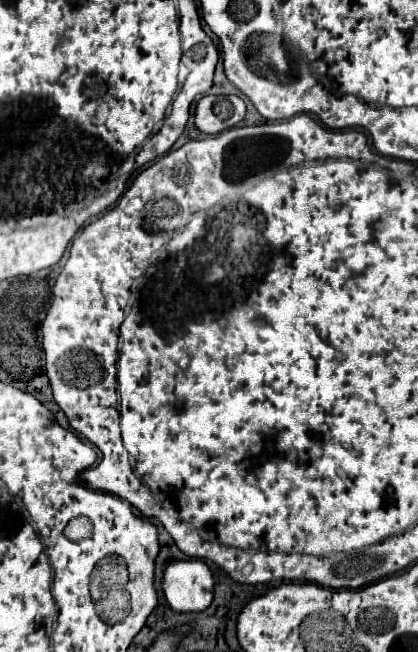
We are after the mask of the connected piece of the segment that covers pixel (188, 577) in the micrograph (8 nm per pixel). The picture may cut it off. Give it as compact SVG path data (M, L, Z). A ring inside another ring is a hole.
M179 560L163 572L163 592L175 612L203 612L213 600L215 580L201 560Z

